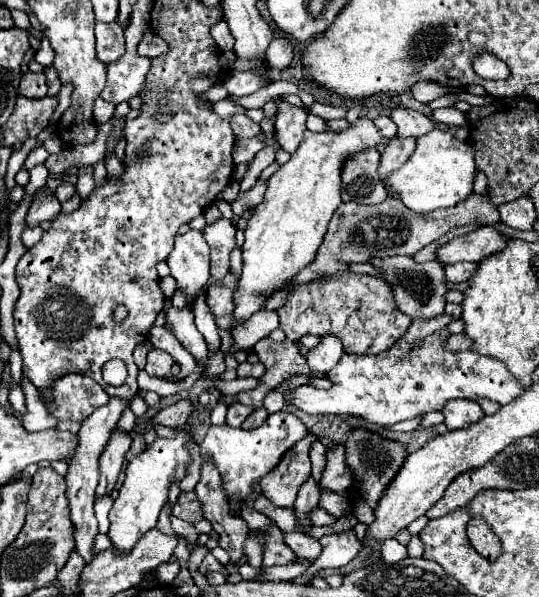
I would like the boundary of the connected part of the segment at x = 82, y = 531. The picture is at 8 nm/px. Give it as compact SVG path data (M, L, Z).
M112 396L108 400L108 404L96 408L94 414L84 420L84 424L82 424L82 428L78 432L78 438L80 438L78 452L72 458L72 464L70 464L68 474L66 474L66 486L68 486L66 488L66 498L68 498L68 504L70 504L70 518L72 518L72 524L74 524L76 550L86 562L90 562L94 558L92 544L94 544L94 538L98 534L98 520L94 516L94 490L98 486L98 456L104 450L104 442L108 442L108 434L114 430L114 426L118 424L120 416L128 408L130 408L130 400Z

